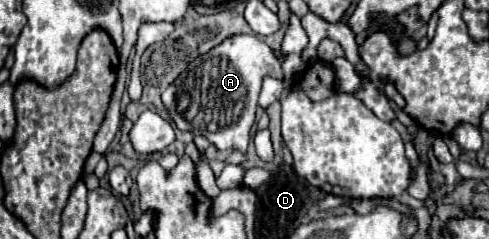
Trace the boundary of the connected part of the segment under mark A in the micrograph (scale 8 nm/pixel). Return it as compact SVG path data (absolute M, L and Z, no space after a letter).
M231 35L205 55L193 59L189 67L163 93L163 103L183 131L207 137L219 149L239 149L247 153L249 131L255 123L255 107L265 75L283 79L281 61L257 35Z

